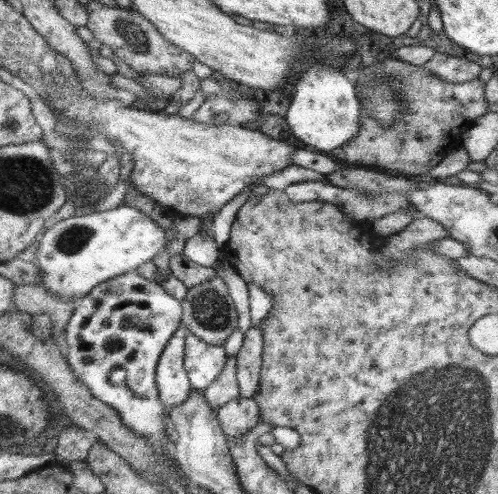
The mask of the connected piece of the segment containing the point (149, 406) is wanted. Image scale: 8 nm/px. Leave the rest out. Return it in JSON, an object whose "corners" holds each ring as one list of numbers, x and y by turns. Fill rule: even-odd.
{"corners":[[136,270,106,279,84,295,74,309,62,341,68,347,68,364,77,378,104,404,112,407,122,421,144,437,157,451,173,462,172,468,180,472,173,457,174,439,167,428,170,420,166,405,154,392,155,372,174,332,182,326,183,308,161,284,140,276],[136,364,138,374,148,378,148,398,136,396,126,384,126,370]]}

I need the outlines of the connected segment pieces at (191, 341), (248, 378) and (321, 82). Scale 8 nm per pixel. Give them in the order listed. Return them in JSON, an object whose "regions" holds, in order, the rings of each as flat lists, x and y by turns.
{"regions":[[[187,331,184,369,193,388,204,390,226,368,228,356,223,347,203,342]],[[250,327,244,335,244,344,236,354,236,374,239,384,239,395,252,398,260,384,262,367,263,335,258,327]],[[315,60,304,63,298,74,294,93,290,94,289,111,285,120,298,142,311,150,329,153,348,144,359,131,360,100,356,86,348,81,342,68,329,67]]]}

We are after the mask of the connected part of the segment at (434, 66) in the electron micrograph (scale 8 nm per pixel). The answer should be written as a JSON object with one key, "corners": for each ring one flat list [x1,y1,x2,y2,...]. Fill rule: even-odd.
{"corners":[[442,52,434,53,423,67,448,82,468,82,478,78,482,70,478,64,470,62,467,58,448,56]]}

